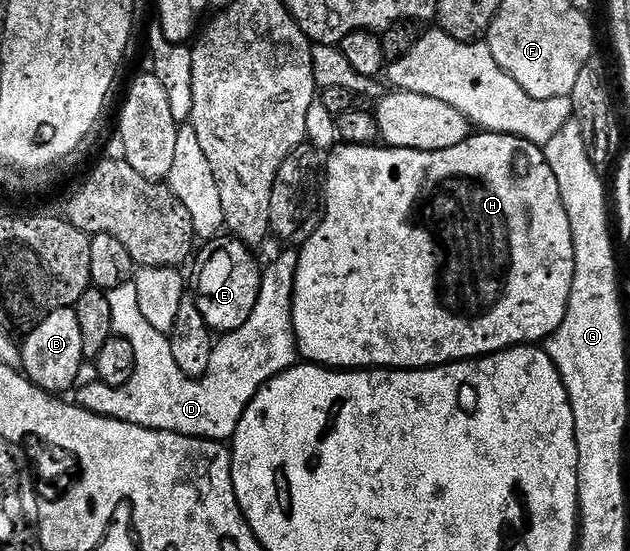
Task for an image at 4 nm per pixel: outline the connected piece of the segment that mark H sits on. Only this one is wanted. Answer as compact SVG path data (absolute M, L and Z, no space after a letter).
M473 132L470 133L467 140L463 140L463 144L455 144L455 148L443 148L439 152L408 150L407 148L395 148L394 146L384 144L337 144L332 148L323 166L323 213L320 215L316 225L312 227L311 233L304 239L304 242L305 247L300 247L299 250L297 271L295 272L293 331L297 337L296 347L300 357L306 363L314 366L327 366L331 370L360 370L362 368L429 370L432 366L446 366L449 362L467 362L470 358L484 358L487 354L497 354L500 350L511 349L512 346L544 343L556 332L559 324L563 324L563 316L567 316L567 304L569 303L571 284L575 276L575 248L573 247L573 237L571 236L571 224L567 216L567 208L563 204L563 196L559 192L559 180L555 180L555 172L551 172L551 164L547 164L544 149L517 135Z

